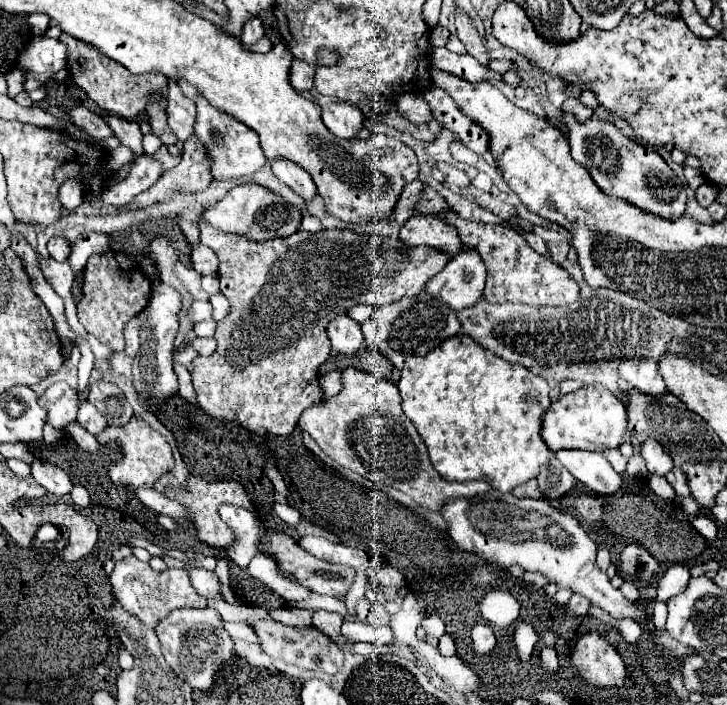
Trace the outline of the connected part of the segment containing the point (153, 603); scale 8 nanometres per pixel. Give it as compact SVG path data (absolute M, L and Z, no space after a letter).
M129 555L121 561L115 563L115 571L109 577L109 583L113 587L113 597L127 609L131 611L137 619L141 619L145 625L155 627L165 613L177 607L205 607L207 599L201 597L189 581L189 571L187 569L167 569L167 571L153 571L149 563L139 561L137 557Z

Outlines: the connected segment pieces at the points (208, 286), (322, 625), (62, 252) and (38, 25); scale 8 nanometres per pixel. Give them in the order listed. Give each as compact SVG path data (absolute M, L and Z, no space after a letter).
M217 275L203 276L201 279L203 289L209 294L214 295L220 293L220 282Z
M321 609L313 613L313 627L317 627L319 631L323 631L329 637L341 633L341 623L343 623L343 617L339 613L321 611Z
M53 237L49 239L47 243L47 251L49 255L55 259L55 261L67 261L69 253L71 253L71 247L69 247L69 241L63 239L63 237Z
M35 13L27 17L27 23L33 36L41 36L49 29L51 19L47 15Z

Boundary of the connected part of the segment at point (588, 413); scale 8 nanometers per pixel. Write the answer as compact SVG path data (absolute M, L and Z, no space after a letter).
M585 385L573 393L563 395L559 401L551 403L541 423L541 437L549 449L583 449L583 451L605 451L617 449L623 443L627 429L625 405L603 385Z

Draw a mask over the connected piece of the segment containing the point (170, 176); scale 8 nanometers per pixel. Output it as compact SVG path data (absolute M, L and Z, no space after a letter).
M191 135L183 141L183 161L175 169L165 173L151 189L137 195L125 209L139 209L157 201L167 201L179 189L197 193L203 191L209 183L209 157L205 153L205 147L197 141L197 137Z

